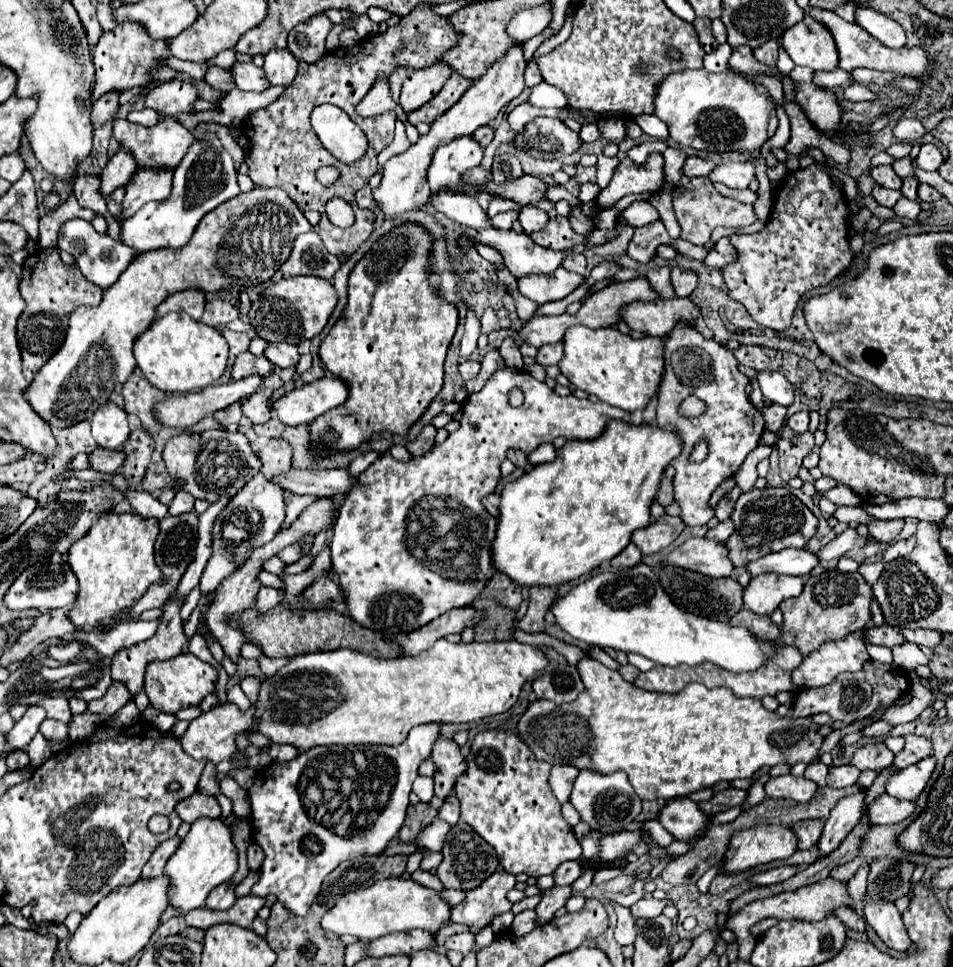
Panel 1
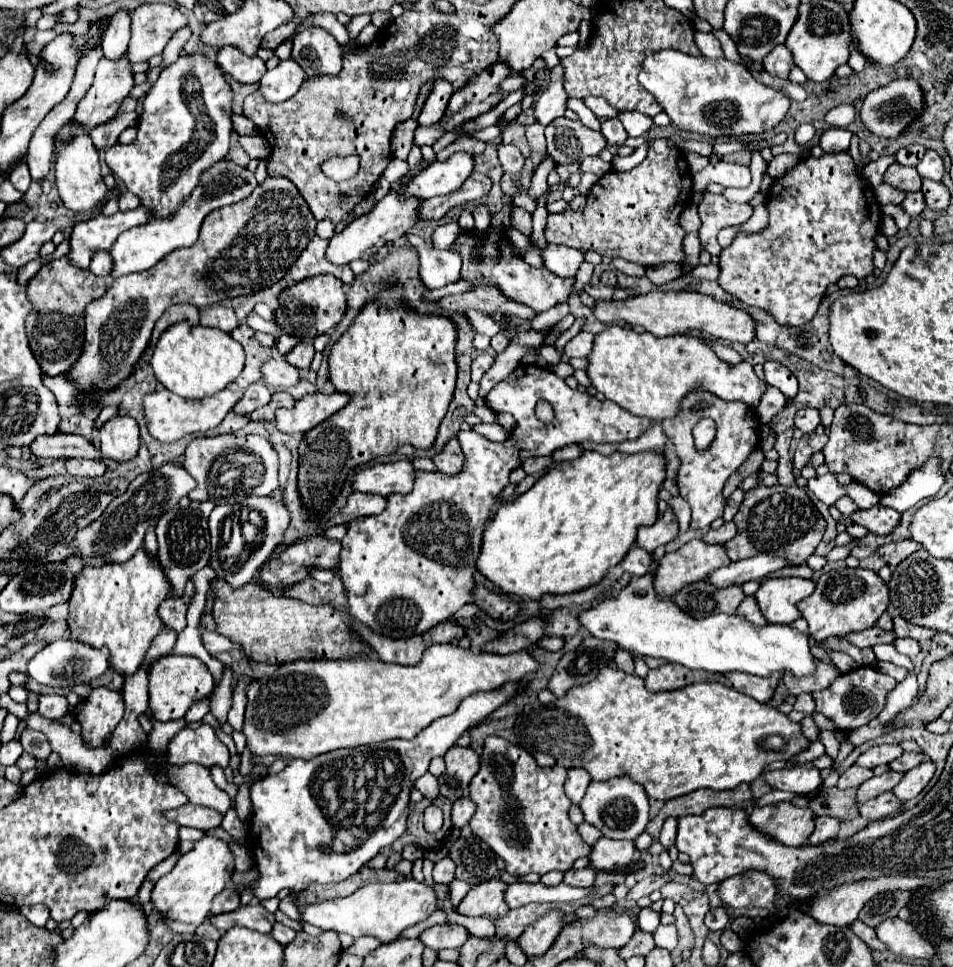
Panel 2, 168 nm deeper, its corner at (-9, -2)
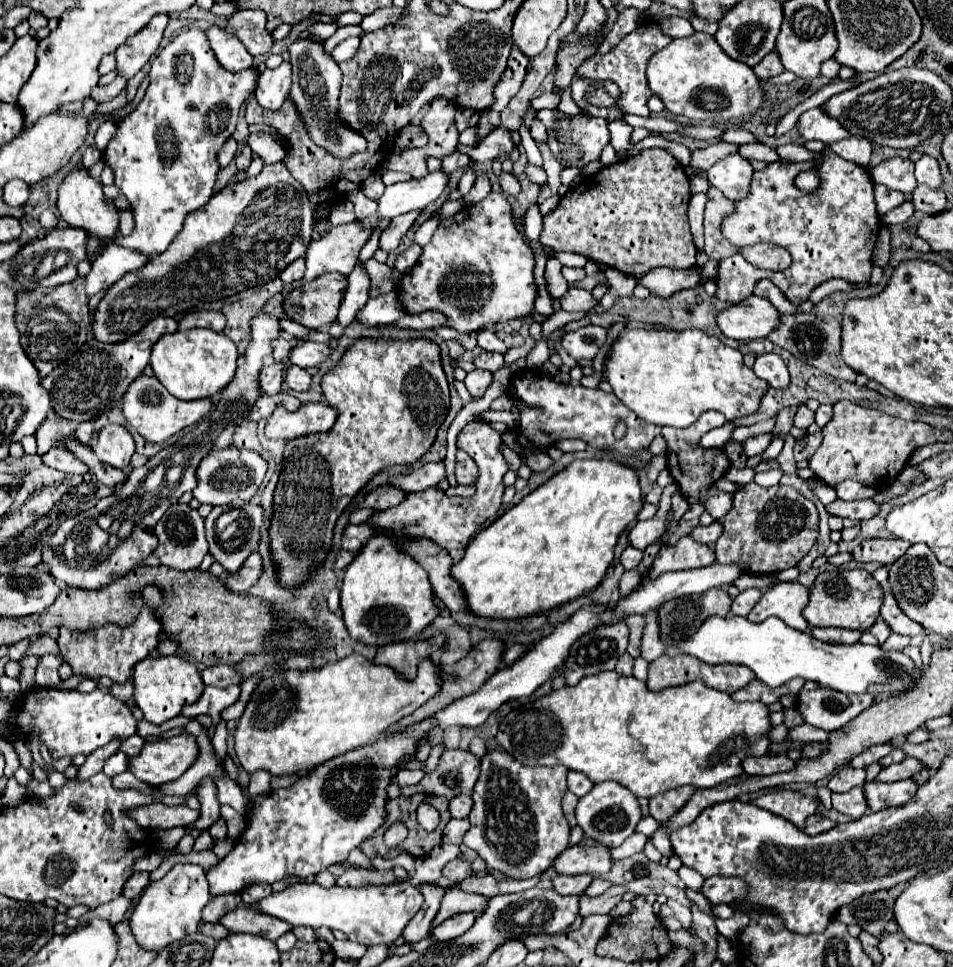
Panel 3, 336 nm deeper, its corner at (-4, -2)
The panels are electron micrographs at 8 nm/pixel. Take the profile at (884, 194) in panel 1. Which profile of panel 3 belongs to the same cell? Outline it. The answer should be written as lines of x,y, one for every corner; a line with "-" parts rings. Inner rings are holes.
875,186
875,202
877,202
877,212
883,216
885,212
889,212
895,206
899,206
901,202
905,202
905,194
893,192
885,186

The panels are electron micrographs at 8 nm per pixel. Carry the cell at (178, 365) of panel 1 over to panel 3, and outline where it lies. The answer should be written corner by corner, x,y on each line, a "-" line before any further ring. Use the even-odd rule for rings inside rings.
191,328
163,334
151,350
151,368
161,384
179,400
199,400
219,394
237,370
239,352
231,338
209,328

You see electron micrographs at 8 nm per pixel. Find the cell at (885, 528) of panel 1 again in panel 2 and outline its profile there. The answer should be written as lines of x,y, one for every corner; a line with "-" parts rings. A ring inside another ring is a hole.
876,504
868,510
856,510
850,518
874,534
890,534
900,520
900,512
896,512
894,508

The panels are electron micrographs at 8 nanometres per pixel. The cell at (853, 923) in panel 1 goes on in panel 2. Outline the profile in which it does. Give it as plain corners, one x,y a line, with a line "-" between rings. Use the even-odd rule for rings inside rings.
856,920
852,926
850,926
852,930
854,930
854,934
860,938
860,940
864,940
866,944
868,944
868,948
870,950
886,950
886,946
878,940
878,936
876,936
876,930
874,928
870,928
870,926
866,926
864,922
860,922
860,920

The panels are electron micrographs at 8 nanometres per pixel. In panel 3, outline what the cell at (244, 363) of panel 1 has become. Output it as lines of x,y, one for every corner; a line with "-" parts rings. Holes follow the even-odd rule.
289,364
285,368
285,382
283,384
291,390
307,390
311,384
311,376
303,368

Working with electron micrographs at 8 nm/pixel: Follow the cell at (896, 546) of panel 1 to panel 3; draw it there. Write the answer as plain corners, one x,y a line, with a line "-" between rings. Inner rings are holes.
871,538
871,540
863,540
855,550
853,550
853,558
859,562
879,562
883,566
893,564
911,544
907,544
905,540
897,540
897,538

